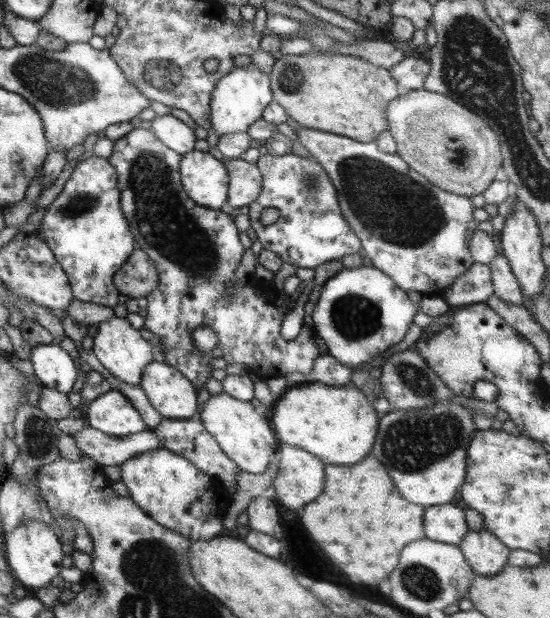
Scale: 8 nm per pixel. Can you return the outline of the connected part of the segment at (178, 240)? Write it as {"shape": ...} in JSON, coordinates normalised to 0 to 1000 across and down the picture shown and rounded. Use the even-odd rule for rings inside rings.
{"shape":[[[264,201],[255,204],[242,204],[242,209],[229,215],[225,220],[218,222],[216,227],[205,230],[204,238],[205,246],[202,246],[202,252],[193,259],[200,262],[200,267],[205,269],[213,283],[213,304],[216,306],[218,314],[218,335],[231,358],[235,372],[238,372],[238,379],[242,379],[242,385],[245,385],[247,401],[255,401],[276,422],[280,432],[284,434],[287,443],[287,463],[265,479],[265,508],[262,515],[262,528],[260,531],[271,534],[282,540],[282,544],[289,545],[289,550],[296,561],[296,573],[300,574],[302,589],[325,600],[355,628],[362,628],[365,625],[373,625],[373,618],[376,610],[382,608],[382,599],[387,597],[378,587],[380,579],[384,579],[382,573],[371,573],[369,570],[358,566],[349,558],[347,537],[353,531],[360,528],[373,531],[384,531],[387,537],[391,537],[395,544],[395,557],[393,561],[404,570],[404,579],[409,583],[411,589],[442,589],[442,592],[449,592],[453,602],[464,605],[467,610],[476,612],[482,608],[522,608],[522,605],[529,605],[529,602],[544,602],[544,605],[551,605],[562,610],[564,602],[567,600],[567,592],[571,583],[582,574],[580,563],[573,558],[573,532],[567,526],[549,526],[549,531],[544,537],[544,545],[533,550],[515,550],[515,545],[509,542],[509,524],[513,519],[513,510],[507,508],[507,502],[500,494],[500,487],[505,482],[513,482],[509,476],[495,477],[485,469],[485,461],[480,458],[471,458],[467,455],[458,453],[462,458],[458,461],[458,468],[453,468],[453,463],[427,463],[427,466],[420,466],[420,472],[413,472],[413,461],[416,461],[418,453],[425,453],[427,435],[436,429],[440,411],[442,411],[442,398],[435,393],[435,382],[429,362],[425,356],[416,348],[416,341],[413,338],[404,340],[387,340],[376,338],[364,333],[358,333],[351,324],[347,324],[336,311],[333,311],[331,298],[327,293],[325,282],[325,261],[329,257],[329,251],[318,249],[307,239],[302,239],[285,222],[280,218],[280,214]]]}

